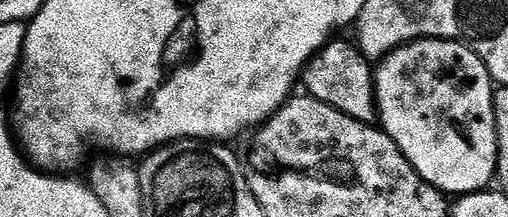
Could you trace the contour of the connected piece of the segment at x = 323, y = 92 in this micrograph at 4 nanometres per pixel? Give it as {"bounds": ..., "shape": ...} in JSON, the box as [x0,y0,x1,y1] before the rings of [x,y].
{"bounds":[302,39,377,123],"shape":[[[333,39],[308,63],[302,74],[307,96],[336,113],[345,113],[350,119],[372,123],[377,120],[376,79],[369,58],[360,52],[351,40]]]}

